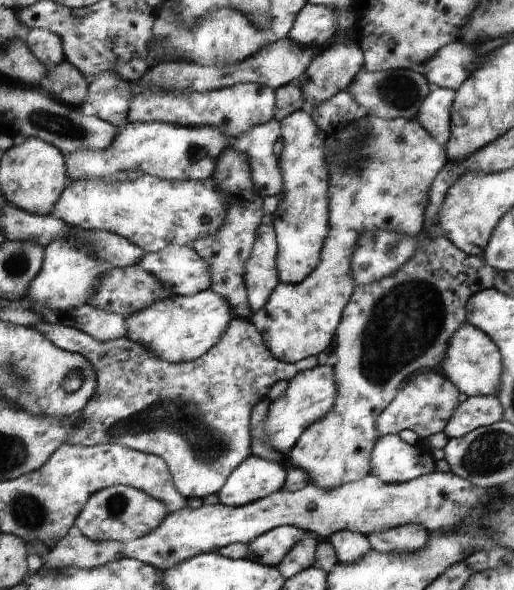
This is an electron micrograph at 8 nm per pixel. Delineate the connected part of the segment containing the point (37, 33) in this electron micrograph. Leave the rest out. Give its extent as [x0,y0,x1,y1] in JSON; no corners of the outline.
[25,28,66,67]

